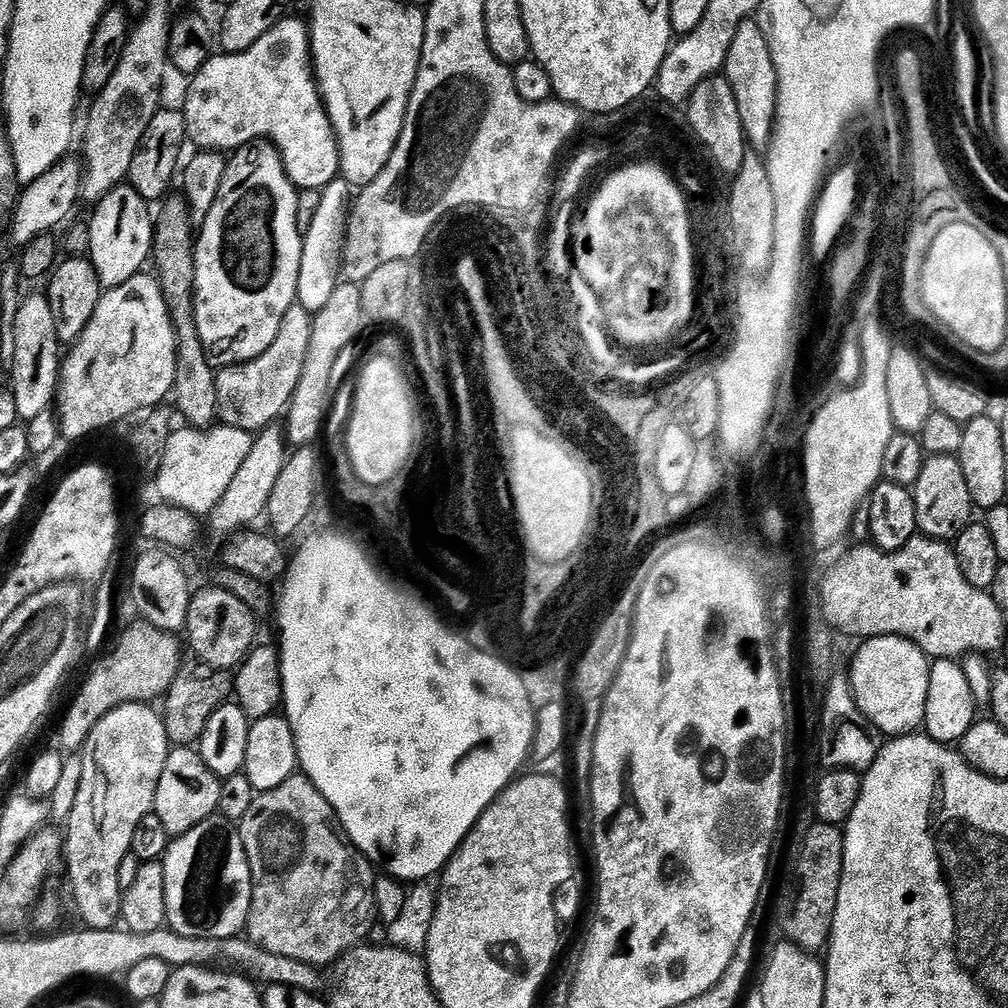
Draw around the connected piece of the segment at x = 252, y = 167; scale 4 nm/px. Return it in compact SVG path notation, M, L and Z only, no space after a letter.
M238 150L233 153L231 159L227 161L227 168L222 178L221 188L218 190L216 201L212 208L207 209L204 225L194 240L196 273L206 276L210 284L214 284L218 290L220 288L232 288L230 282L226 286L226 276L222 272L220 264L220 230L222 230L222 220L228 212L228 208L234 206L234 202L240 198L244 188L248 188L248 328L197 328L198 338L204 347L205 357L212 366L217 369L227 368L229 365L240 364L240 356L248 356L252 360L252 352L263 354L260 348L267 350L279 336L280 327L283 324L283 316L292 304L297 303L296 291L298 290L298 274L302 266L302 250L304 249L304 237L302 235L302 220L294 214L292 208L298 202L298 189L296 185L288 188L292 180L284 171L283 163L279 155L268 152L248 152L252 150Z

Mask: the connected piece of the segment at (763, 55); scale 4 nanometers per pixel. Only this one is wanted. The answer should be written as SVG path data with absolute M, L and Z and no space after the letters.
M749 18L738 26L738 34L734 34L734 42L730 46L730 54L726 58L722 72L728 77L734 96L738 98L738 112L742 114L747 143L753 149L764 150L771 141L776 124L778 74L772 57L769 33L761 25L760 29L756 22L755 19Z

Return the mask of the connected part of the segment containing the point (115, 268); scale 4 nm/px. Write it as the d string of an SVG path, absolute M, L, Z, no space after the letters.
M128 182L121 183L119 186L114 188L109 188L107 192L103 193L103 195L99 197L99 200L100 205L97 206L96 213L94 213L92 218L90 217L90 219L87 221L90 230L90 244L87 255L92 261L92 265L94 266L94 270L98 274L98 278L100 279L101 285L103 285L105 289L117 288L118 285L122 282L126 282L130 278L134 278L135 276L141 275L143 268L140 267L142 267L144 263L149 263L150 257L153 255L154 216L152 212L151 214L148 213L148 208L150 208L149 201L145 200L144 197L139 196L135 188L133 188L131 183Z

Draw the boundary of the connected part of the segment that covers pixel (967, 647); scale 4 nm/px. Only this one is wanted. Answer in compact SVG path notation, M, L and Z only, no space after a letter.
M917 534L904 548L883 552L881 548L852 548L821 579L821 600L831 629L842 637L857 636L863 642L874 636L904 636L929 658L956 660L971 652L992 654L1004 644L1005 613L991 591L975 588L960 568L959 558L945 541Z

